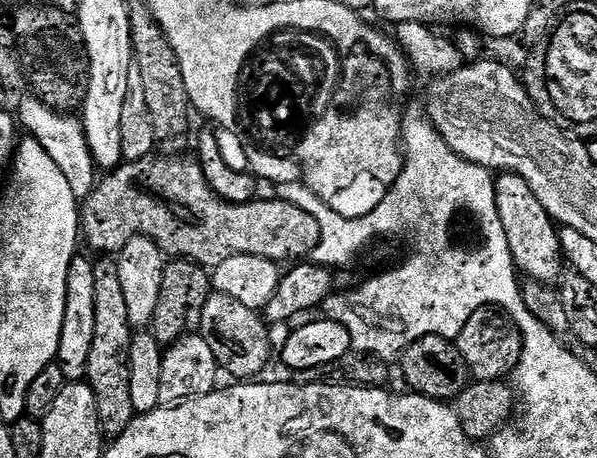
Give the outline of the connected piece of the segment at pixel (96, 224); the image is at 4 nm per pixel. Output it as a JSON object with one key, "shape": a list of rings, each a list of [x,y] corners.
{"shape":[[[155,153],[152,154],[150,158],[145,158],[143,160],[133,160],[131,162],[123,161],[110,173],[104,174],[104,179],[100,178],[98,182],[95,183],[93,192],[91,192],[86,199],[82,200],[81,203],[81,235],[85,241],[87,238],[87,243],[93,250],[99,251],[95,253],[119,253],[129,241],[134,239],[135,235],[150,236],[167,257],[178,257],[180,259],[191,260],[195,263],[202,264],[203,267],[207,269],[214,269],[219,266],[221,261],[229,261],[229,257],[237,257],[238,255],[265,257],[274,263],[287,265],[292,261],[306,260],[311,252],[314,251],[321,238],[321,229],[319,228],[319,222],[309,213],[305,213],[305,209],[301,209],[292,203],[287,203],[285,200],[278,197],[272,197],[272,199],[263,199],[264,197],[259,197],[249,203],[230,203],[229,201],[225,201],[217,192],[215,192],[215,190],[213,190],[213,188],[211,188],[209,181],[205,177],[205,173],[203,172],[203,167],[199,164],[198,158],[187,158],[188,156],[186,154],[164,155],[162,153]]]}

